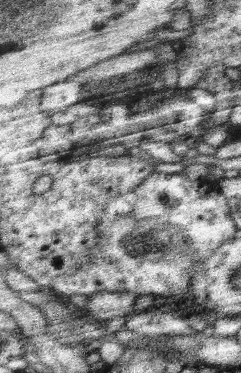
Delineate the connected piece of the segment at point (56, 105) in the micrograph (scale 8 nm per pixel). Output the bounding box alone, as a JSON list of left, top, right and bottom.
[41,79,90,116]

